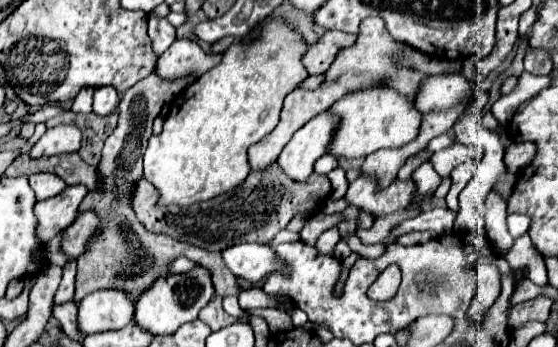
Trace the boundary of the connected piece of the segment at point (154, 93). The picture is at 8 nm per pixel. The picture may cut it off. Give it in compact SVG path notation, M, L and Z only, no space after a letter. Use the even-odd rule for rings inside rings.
M152 73L146 79L138 81L132 89L128 89L122 95L122 101L118 105L120 109L120 119L118 127L114 133L106 139L104 149L102 149L102 159L98 163L100 171L100 187L96 191L90 191L84 201L80 203L78 213L84 211L96 211L96 217L100 219L100 227L96 235L92 235L92 243L88 243L88 251L80 255L78 261L78 275L76 275L76 297L74 301L80 303L86 295L100 291L100 289L120 289L128 293L130 297L138 299L144 291L156 283L160 277L170 275L170 263L186 255L188 259L208 267L214 273L214 289L216 296L201 309L198 318L206 323L212 331L222 329L224 325L232 323L234 317L230 317L222 308L222 297L234 295L238 297L242 293L242 287L238 285L238 279L224 267L222 259L218 253L208 253L200 247L194 245L184 245L180 241L174 241L168 235L156 235L148 233L148 229L138 221L134 209L132 209L132 199L136 191L136 183L142 179L142 155L146 151L146 143L152 135L152 121L158 117L162 103L172 101L182 89L186 89L190 83L196 83L196 75L186 75L180 79L160 79L160 75Z

